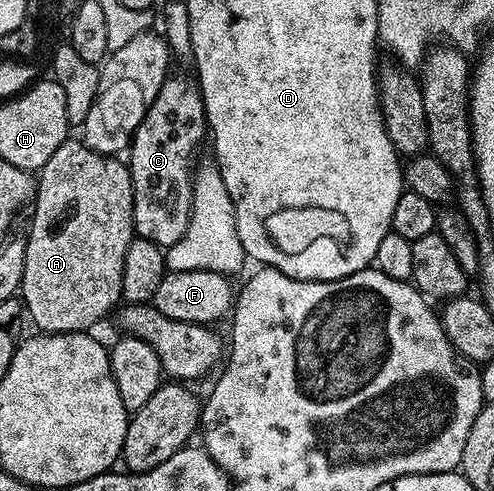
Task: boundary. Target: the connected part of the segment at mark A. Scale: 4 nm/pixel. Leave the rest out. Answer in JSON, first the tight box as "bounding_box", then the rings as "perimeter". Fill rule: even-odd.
{"bounding_box":[20,139,135,333],"perimeter":[[[67,139],[63,145],[56,147],[56,155],[48,159],[36,177],[36,198],[33,200],[34,218],[30,221],[30,237],[25,238],[26,254],[24,255],[24,271],[20,286],[20,297],[26,300],[26,309],[30,317],[39,325],[39,330],[51,333],[72,333],[86,331],[98,317],[102,316],[114,303],[122,297],[122,276],[124,275],[124,251],[128,251],[128,243],[135,237],[134,232],[134,192],[130,170],[125,160],[114,155],[99,153],[97,148],[91,147],[85,140],[74,141]]]}

